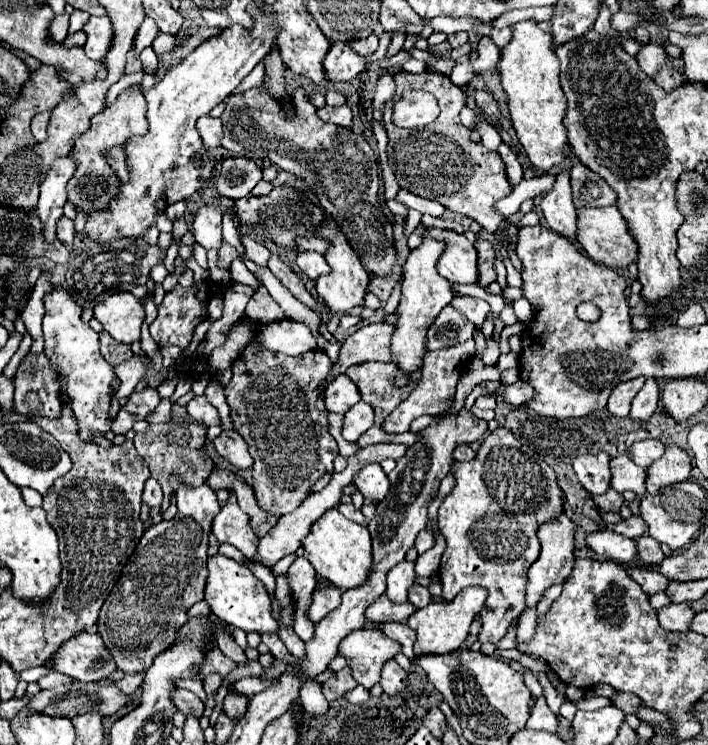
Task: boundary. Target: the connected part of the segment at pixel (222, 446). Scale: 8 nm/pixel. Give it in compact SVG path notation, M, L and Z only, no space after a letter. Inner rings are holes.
M227 430L227 432L221 432L215 440L215 450L227 460L231 462L235 468L239 470L247 470L253 466L253 458L249 454L249 446L247 442L243 440L241 434L237 434L235 430Z

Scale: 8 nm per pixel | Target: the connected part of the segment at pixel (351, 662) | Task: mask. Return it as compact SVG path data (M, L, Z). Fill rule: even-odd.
M363 628L351 632L339 644L339 656L345 658L353 678L367 690L381 680L381 668L391 660L401 646L387 638L381 630Z

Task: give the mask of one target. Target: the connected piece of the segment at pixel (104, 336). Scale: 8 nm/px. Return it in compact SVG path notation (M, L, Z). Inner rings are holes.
M101 332L101 354L111 366L117 366L117 364L129 360L133 352L131 352L129 344L117 344L107 332Z

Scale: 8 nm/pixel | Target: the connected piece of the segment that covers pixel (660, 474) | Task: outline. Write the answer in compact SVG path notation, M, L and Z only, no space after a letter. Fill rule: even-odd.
M667 446L663 458L657 458L647 468L647 492L655 494L663 486L685 482L689 480L689 472L691 472L691 460L687 452L679 446Z

